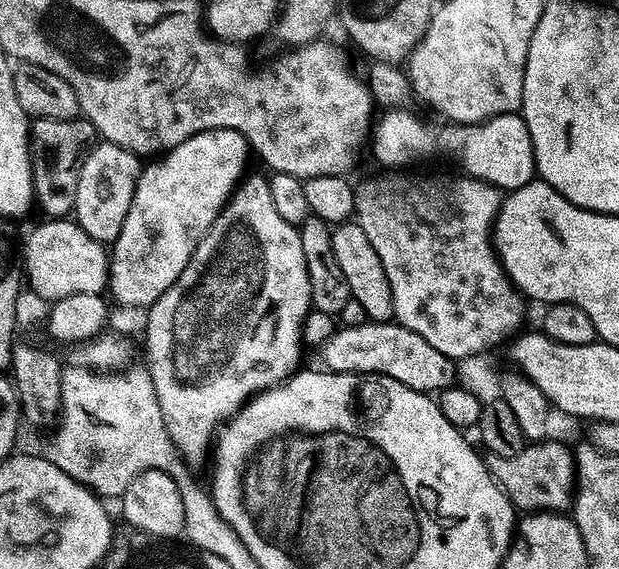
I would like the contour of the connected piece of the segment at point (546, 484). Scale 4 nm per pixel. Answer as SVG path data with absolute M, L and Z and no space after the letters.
M545 438L529 443L522 451L513 456L487 457L488 473L500 483L505 494L517 509L547 510L567 513L573 507L578 491L578 473L573 449L567 448L560 440Z

